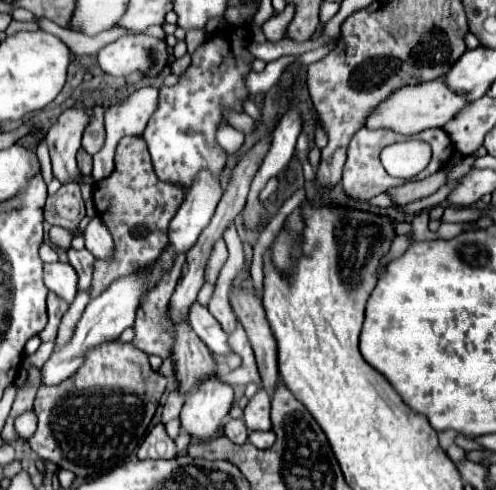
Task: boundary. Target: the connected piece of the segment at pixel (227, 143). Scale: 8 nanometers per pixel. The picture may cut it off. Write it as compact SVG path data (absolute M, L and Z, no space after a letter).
M220 122L218 130L216 130L216 142L226 152L238 152L244 142L244 134L240 130L236 130L234 126L230 126L228 122Z

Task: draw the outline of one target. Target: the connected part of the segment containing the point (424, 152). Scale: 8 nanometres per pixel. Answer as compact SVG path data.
M406 140L400 144L386 146L380 154L382 166L394 178L410 180L420 174L430 162L430 146L418 140Z

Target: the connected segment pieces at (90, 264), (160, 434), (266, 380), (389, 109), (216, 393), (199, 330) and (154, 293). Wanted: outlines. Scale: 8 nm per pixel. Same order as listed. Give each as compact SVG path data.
M70 248L68 258L70 258L70 264L74 266L74 270L80 276L80 290L86 290L90 286L90 282L92 282L92 272L94 272L94 260L96 258L86 248L80 250L80 252Z
M156 424L138 448L138 458L140 460L146 460L146 458L174 458L174 456L176 456L176 446L174 446L172 438L166 434L164 424Z
M234 290L230 294L234 312L238 320L242 322L248 340L252 344L258 372L262 378L260 388L266 392L276 392L280 386L280 374L278 374L278 358L276 358L276 340L272 336L272 330L268 326L262 302L258 296L252 294L252 290Z
M442 80L424 82L420 86L404 86L396 90L396 94L388 98L388 102L382 102L374 110L374 114L368 116L366 126L368 128L392 128L400 134L416 134L418 130L426 130L426 128L442 128L452 118L456 118L468 104L470 100L466 96L454 92Z
M208 380L204 386L200 386L200 390L196 390L196 394L192 394L192 398L188 398L182 406L180 412L180 424L182 430L190 434L190 438L194 442L210 442L212 438L216 438L220 434L220 428L228 416L228 410L232 406L232 388L230 384L224 384L222 380Z
M194 302L188 320L190 320L190 326L194 328L194 332L200 336L200 340L204 340L204 344L214 354L218 354L218 356L232 354L232 348L228 344L228 334L222 330L220 322L208 312L206 306L200 306L198 302Z
M178 254L174 266L170 270L164 270L158 284L146 294L146 298L136 310L136 322L132 326L134 328L132 346L146 354L168 358L172 336L168 330L168 318L164 318L164 310L168 310L168 300L176 288L184 262L186 254Z

